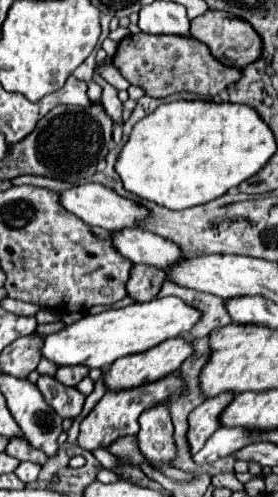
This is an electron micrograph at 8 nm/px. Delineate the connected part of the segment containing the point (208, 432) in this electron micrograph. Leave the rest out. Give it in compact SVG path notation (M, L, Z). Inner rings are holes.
M222 392L218 396L206 398L198 408L192 410L188 416L190 430L188 430L188 442L192 446L192 454L196 454L206 440L220 428L220 414L226 410L226 406L234 400L234 394Z

